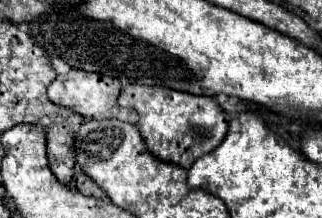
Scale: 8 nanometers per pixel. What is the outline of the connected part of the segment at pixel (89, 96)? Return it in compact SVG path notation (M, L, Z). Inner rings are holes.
M72 70L70 74L58 76L50 86L48 86L48 98L56 106L70 108L76 114L80 114L84 120L106 120L106 118L118 118L122 122L136 124L138 114L132 108L118 108L118 94L120 94L120 82L110 78L110 76L94 76L94 72L82 72L82 70Z

